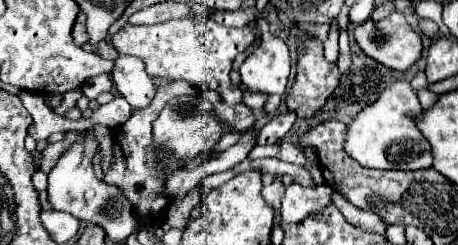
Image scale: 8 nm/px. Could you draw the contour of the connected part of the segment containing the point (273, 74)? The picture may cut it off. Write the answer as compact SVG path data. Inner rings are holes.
M263 20L259 22L259 28L263 32L263 40L259 48L253 54L249 54L247 60L241 64L241 80L243 84L259 92L283 96L291 68L289 50L281 38L269 32Z

